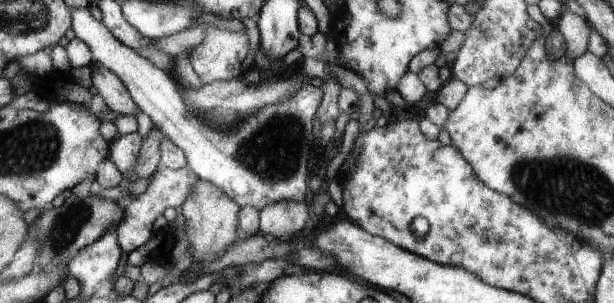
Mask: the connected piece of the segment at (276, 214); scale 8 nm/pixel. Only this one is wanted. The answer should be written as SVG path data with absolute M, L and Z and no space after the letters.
M280 201L259 210L259 233L287 242L311 221L308 201Z

